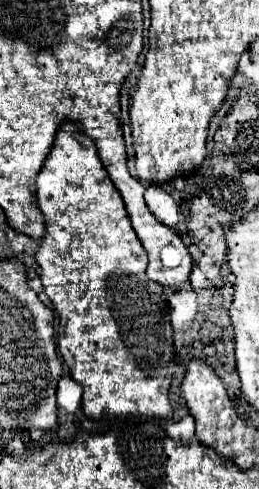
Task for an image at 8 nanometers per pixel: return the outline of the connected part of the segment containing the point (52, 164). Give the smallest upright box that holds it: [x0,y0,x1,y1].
[37,123,177,419]

